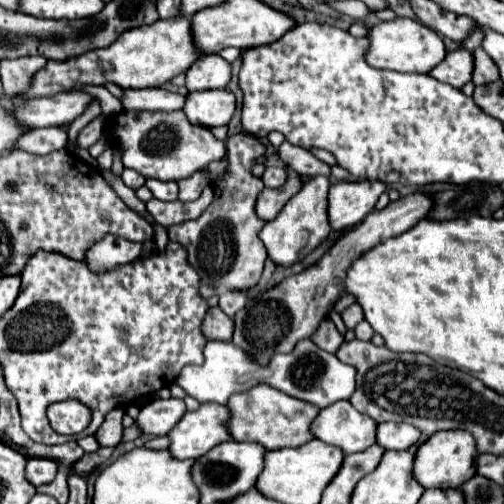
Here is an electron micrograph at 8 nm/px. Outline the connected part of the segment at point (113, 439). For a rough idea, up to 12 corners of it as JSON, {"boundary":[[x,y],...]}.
{"boundary":[[122,408],[106,414],[96,438],[100,446],[118,446],[124,434]]}

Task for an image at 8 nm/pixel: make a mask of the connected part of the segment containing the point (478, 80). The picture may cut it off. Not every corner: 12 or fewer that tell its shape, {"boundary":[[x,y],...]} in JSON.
{"boundary":[[474,50],[474,84],[498,80],[498,68],[482,50]]}

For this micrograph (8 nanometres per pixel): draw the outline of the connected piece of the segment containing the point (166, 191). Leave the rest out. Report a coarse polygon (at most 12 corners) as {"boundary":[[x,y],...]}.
{"boundary":[[146,180],[158,200],[176,200],[176,182],[156,182]]}

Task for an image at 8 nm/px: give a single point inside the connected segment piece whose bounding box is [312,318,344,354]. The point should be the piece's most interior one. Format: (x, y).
(328, 338)

